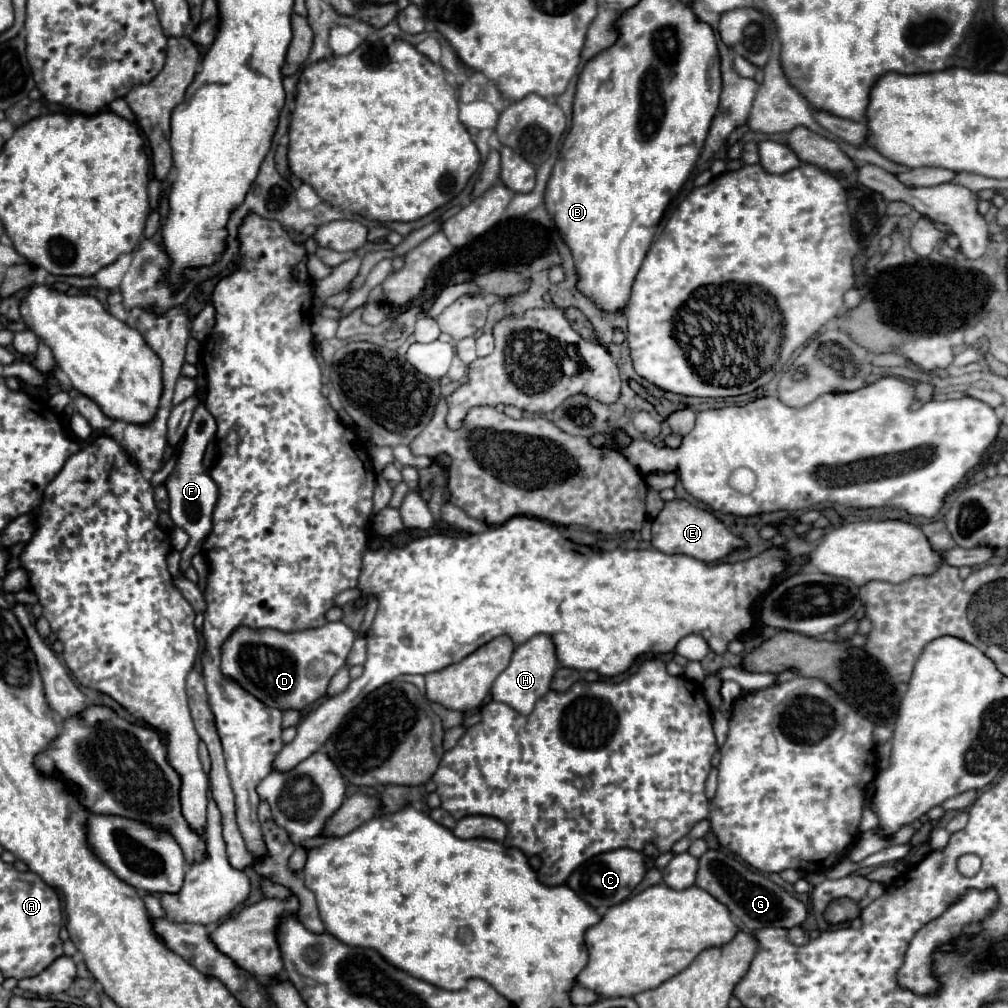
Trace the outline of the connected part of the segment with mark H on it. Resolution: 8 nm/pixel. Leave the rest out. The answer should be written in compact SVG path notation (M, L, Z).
M547 634L533 636L531 640L527 640L525 644L515 648L509 666L497 676L491 696L493 696L493 700L515 708L519 714L527 714L535 708L535 702L549 692L549 684L551 684L551 678L553 678L557 666L559 666L559 662L555 656L555 644L553 644L551 636L547 636Z

